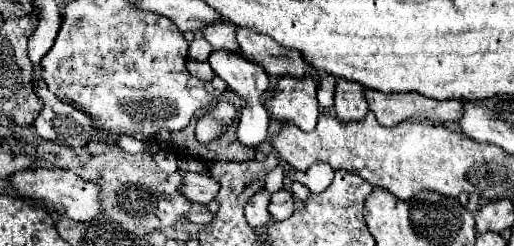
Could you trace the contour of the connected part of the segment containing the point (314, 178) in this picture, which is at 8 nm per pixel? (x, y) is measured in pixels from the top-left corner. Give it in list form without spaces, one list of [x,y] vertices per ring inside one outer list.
[[[317,162],[305,172],[291,170],[291,180],[305,184],[313,194],[323,192],[331,184],[331,178],[333,178],[333,168],[327,166],[327,162]]]

